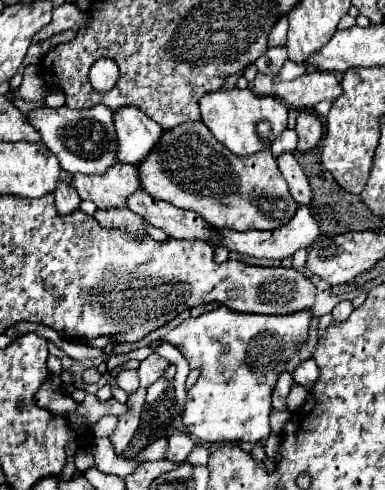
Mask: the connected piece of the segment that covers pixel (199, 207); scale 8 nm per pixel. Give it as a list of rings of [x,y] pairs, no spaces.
[[[201,121],[165,131],[159,145],[137,169],[141,187],[149,195],[169,201],[179,209],[197,211],[215,229],[271,231],[291,221],[299,209],[269,149],[253,157],[237,157]]]

